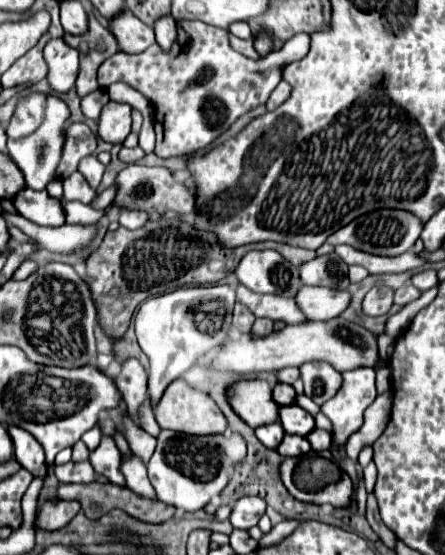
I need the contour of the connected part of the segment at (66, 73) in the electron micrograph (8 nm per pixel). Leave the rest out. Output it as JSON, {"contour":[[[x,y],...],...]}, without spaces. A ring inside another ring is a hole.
{"contour":[[[63,38],[51,40],[45,50],[43,58],[47,62],[47,82],[53,94],[65,94],[75,86],[79,74],[79,52],[63,42]]]}

